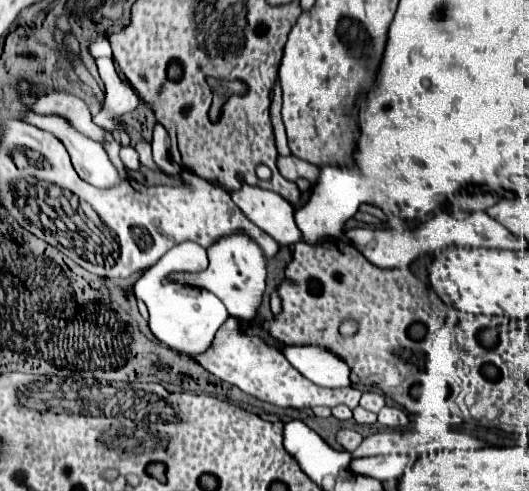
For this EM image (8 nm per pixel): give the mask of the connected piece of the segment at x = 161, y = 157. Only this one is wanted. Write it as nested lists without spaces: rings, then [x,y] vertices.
[[[155,124],[155,132],[153,132],[153,140],[151,140],[151,148],[153,148],[153,160],[157,162],[157,166],[165,172],[165,174],[179,174],[181,166],[177,162],[171,160],[169,156],[169,136],[163,124]]]

